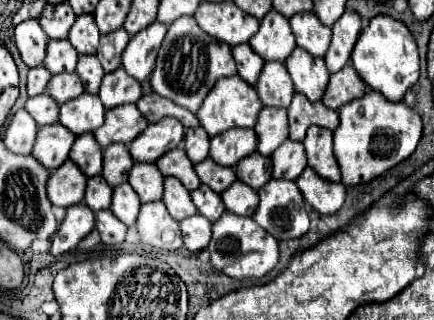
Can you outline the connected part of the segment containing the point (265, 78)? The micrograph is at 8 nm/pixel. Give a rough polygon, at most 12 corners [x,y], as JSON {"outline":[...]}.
{"outline":[[266,62],[256,82],[262,106],[288,108],[294,84],[284,64]]}

